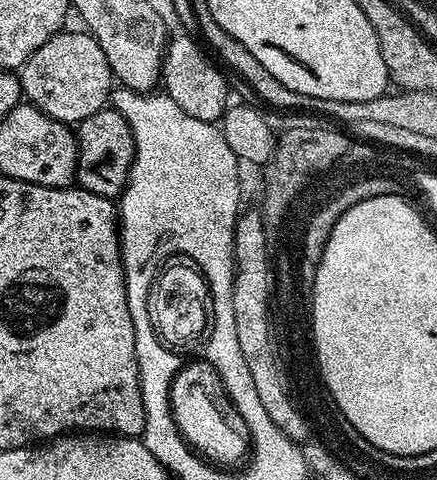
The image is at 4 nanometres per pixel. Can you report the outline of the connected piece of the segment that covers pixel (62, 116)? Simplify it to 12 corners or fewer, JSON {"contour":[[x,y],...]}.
{"contour":[[61,31],[18,70],[24,98],[78,123],[108,104],[109,59]]}

